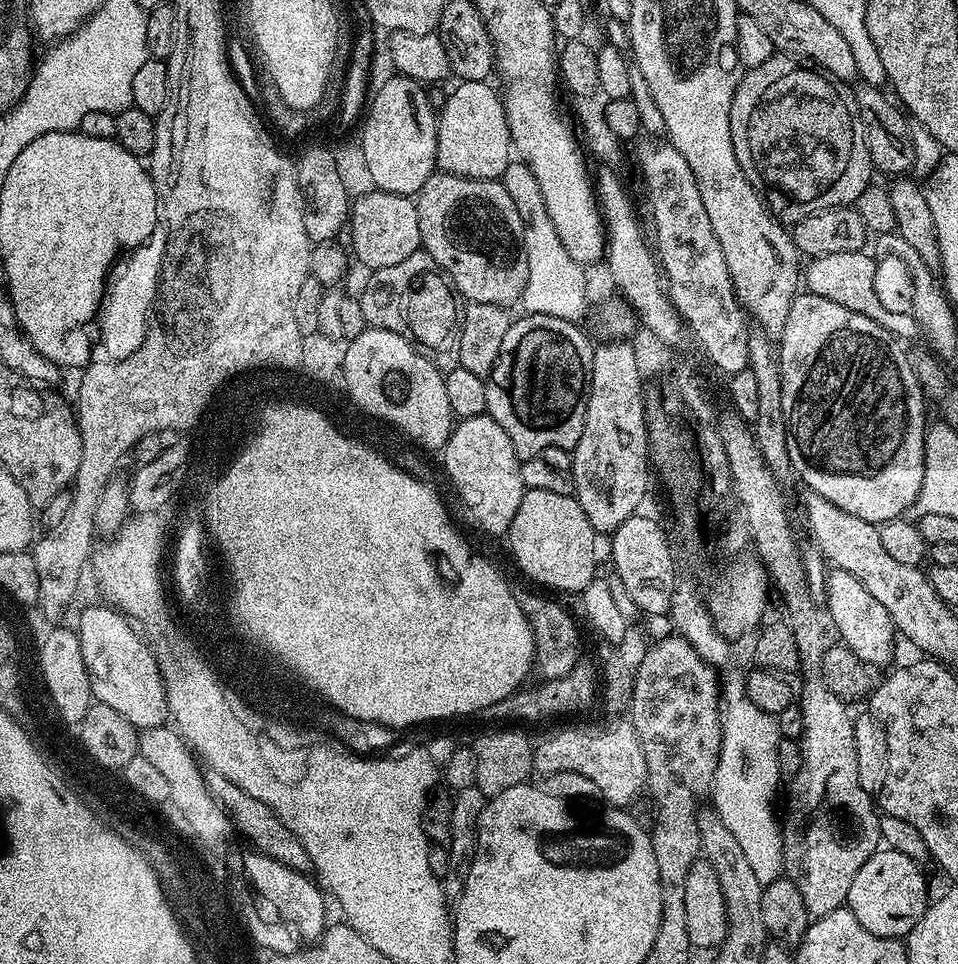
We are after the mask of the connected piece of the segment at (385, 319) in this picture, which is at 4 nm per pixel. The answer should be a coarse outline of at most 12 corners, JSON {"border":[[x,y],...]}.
{"border":[[423,250],[367,273],[370,328],[460,367],[461,305]]}

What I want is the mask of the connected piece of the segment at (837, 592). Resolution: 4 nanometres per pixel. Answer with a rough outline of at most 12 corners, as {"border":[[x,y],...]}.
{"border":[[832,568],[823,603],[862,662],[891,665],[898,633],[854,574]]}

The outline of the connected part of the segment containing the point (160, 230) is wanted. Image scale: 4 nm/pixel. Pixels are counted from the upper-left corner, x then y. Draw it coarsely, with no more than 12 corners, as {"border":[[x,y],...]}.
{"border":[[167,229],[113,265],[100,311],[107,359],[145,341]]}

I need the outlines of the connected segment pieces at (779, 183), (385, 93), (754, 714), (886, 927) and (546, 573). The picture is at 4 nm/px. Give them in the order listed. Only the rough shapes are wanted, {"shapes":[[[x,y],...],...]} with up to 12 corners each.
{"shapes":[[[773,54],[730,106],[738,166],[785,226],[873,183],[854,92]],[[392,74],[366,108],[363,163],[415,197],[437,171],[425,85]],[[722,688],[712,800],[760,884],[784,872],[772,817],[780,725]],[[878,850],[846,907],[870,930],[906,938],[928,908],[928,880],[906,854]],[[527,490],[506,541],[548,588],[579,594],[596,540],[575,495]]]}

